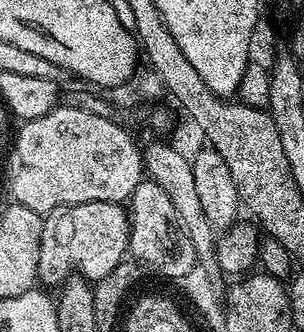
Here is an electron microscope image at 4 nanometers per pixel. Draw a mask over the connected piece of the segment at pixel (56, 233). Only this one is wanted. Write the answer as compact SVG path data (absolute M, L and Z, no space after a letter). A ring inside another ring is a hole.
M118 201L57 207L43 217L38 280L44 286L55 287L68 275L76 273L88 282L100 281L128 256L130 240L129 213Z

